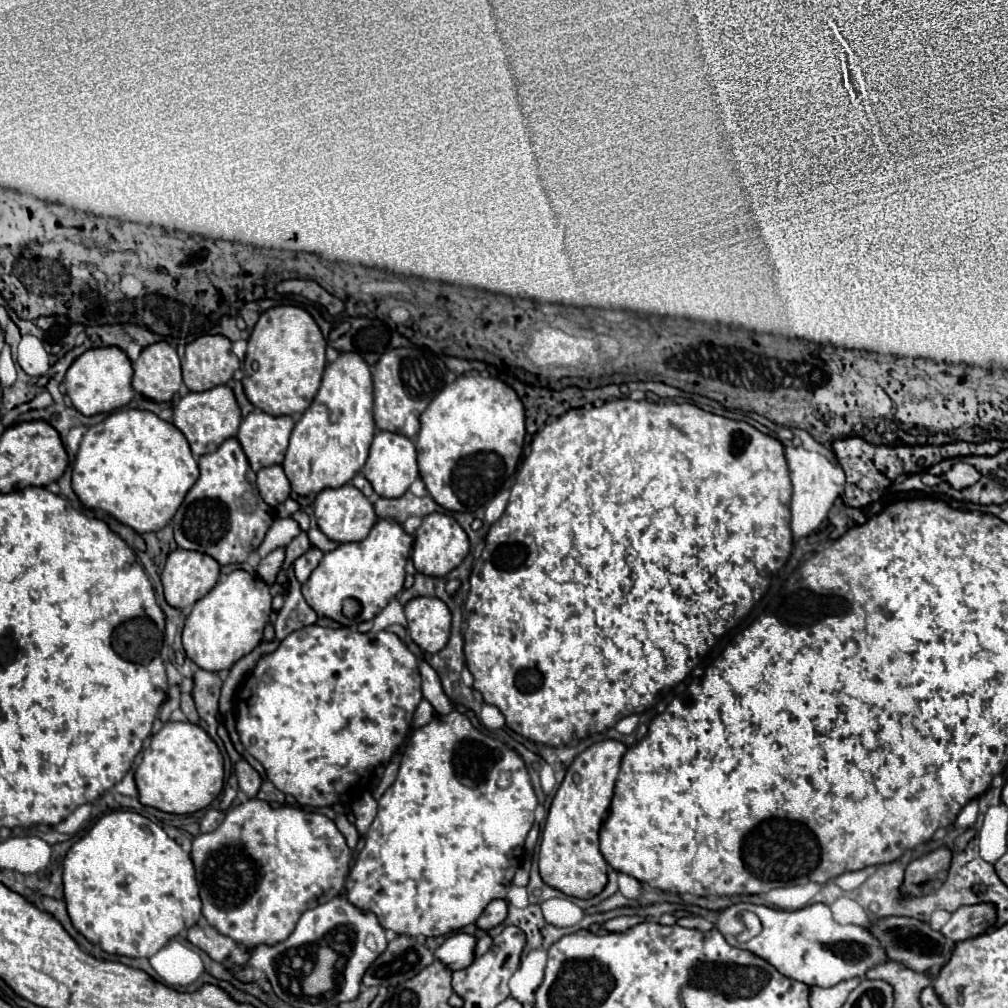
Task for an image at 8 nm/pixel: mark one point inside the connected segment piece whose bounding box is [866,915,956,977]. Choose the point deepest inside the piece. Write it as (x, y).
(905, 940)

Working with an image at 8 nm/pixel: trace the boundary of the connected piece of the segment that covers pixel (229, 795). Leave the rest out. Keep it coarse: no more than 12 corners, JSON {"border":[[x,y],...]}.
{"border":[[234,771],[226,781],[224,799],[220,801],[220,809],[230,807],[236,793],[238,783]]}

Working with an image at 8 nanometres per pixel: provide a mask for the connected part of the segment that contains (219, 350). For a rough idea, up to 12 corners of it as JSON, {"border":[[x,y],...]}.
{"border":[[224,335],[186,345],[182,377],[190,391],[208,391],[240,367]]}

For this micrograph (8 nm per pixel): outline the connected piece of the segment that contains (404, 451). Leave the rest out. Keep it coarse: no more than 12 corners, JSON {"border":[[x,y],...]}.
{"border":[[376,431],[364,477],[380,497],[404,495],[418,477],[414,443]]}

